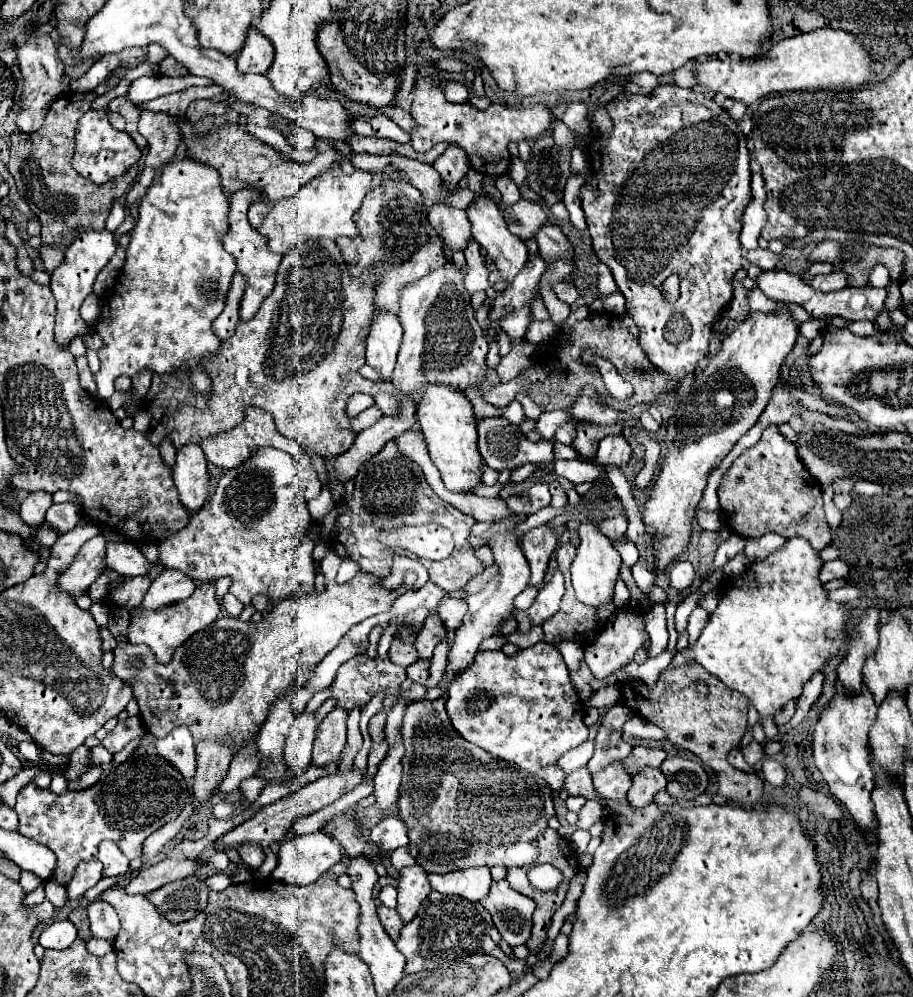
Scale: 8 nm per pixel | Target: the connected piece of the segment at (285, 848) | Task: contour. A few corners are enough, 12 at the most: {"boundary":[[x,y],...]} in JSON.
{"boundary":[[319,830],[287,840],[271,876],[307,886],[341,846]]}

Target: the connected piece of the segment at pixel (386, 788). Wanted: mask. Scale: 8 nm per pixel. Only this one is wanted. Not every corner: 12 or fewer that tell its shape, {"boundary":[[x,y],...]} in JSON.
{"boundary":[[403,742],[393,746],[375,776],[375,806],[399,800]]}

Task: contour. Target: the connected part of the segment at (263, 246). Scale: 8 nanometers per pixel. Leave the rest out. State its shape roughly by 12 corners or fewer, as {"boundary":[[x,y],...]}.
{"boundary":[[257,190],[231,196],[225,250],[247,276],[241,318],[273,292],[281,256],[247,220]]}

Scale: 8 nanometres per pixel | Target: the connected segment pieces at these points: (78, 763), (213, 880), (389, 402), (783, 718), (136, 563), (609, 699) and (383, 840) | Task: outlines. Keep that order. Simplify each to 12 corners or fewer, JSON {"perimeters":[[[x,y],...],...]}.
{"perimeters":[[[79,746],[71,764],[61,772],[67,780],[79,778],[89,768],[89,748]],[[215,874],[207,878],[211,890],[225,890],[231,884],[229,874]],[[389,394],[375,396],[385,416],[397,416],[399,402]],[[797,699],[790,700],[775,716],[777,726],[789,722],[795,713]],[[107,542],[107,566],[125,578],[151,564],[131,542]],[[613,686],[591,694],[591,708],[615,706],[621,692]],[[387,816],[369,834],[385,854],[407,846],[407,828]]]}

